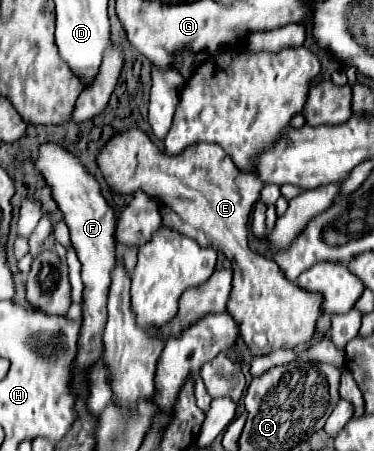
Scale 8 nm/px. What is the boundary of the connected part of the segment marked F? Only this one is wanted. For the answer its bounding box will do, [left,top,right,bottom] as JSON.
[33,142,115,396]

